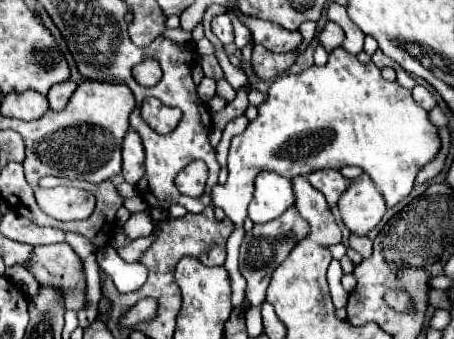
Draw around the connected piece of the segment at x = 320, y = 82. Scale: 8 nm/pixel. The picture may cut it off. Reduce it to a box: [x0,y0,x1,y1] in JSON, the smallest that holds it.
[212,48,438,309]

